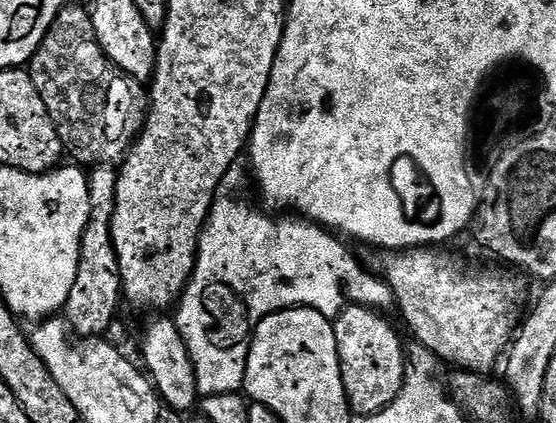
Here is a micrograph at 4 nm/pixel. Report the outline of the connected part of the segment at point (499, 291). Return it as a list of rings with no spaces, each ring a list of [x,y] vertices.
[[[383,249],[372,257],[370,270],[378,273],[393,289],[395,307],[403,314],[409,330],[415,339],[427,351],[436,355],[436,360],[444,359],[452,363],[452,368],[473,371],[476,373],[490,372],[495,362],[504,358],[510,348],[513,336],[521,323],[521,315],[515,310],[523,303],[522,278],[511,275],[498,275],[495,271],[467,271],[467,267],[455,255],[443,251],[447,249]]]

